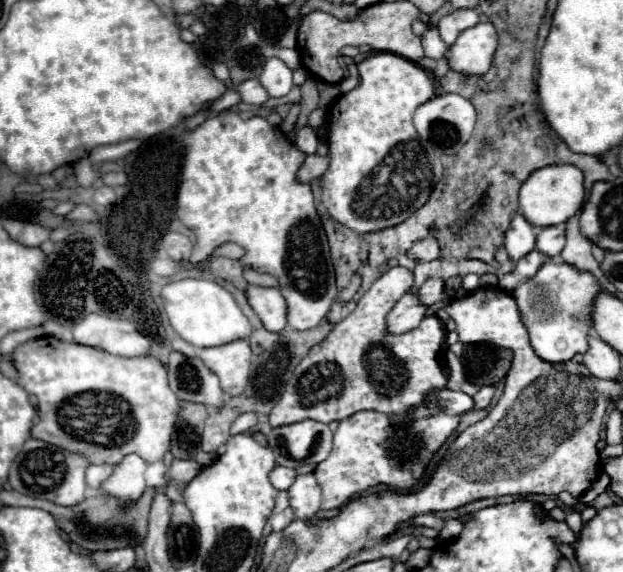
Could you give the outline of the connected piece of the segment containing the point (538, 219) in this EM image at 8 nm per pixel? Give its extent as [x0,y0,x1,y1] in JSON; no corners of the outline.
[519,163,585,227]

